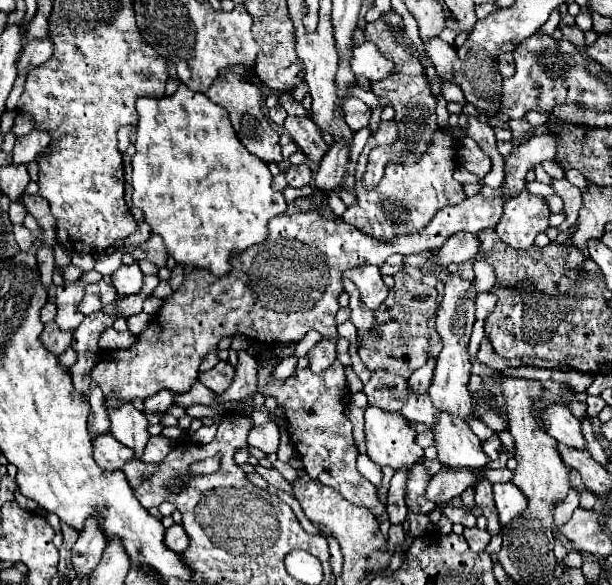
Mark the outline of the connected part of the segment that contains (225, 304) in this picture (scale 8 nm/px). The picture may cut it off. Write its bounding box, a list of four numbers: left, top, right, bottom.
[91,135,557,405]

